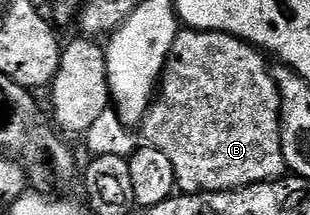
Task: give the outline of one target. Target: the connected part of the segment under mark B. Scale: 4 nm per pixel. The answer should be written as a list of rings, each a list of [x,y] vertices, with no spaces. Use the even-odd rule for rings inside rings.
[[[182,28],[178,32],[175,43],[171,47],[169,57],[165,60],[165,72],[161,74],[159,92],[155,100],[149,106],[143,122],[145,137],[152,148],[163,151],[167,159],[171,159],[171,167],[175,167],[175,179],[177,189],[183,193],[218,193],[228,189],[243,189],[248,185],[257,185],[260,181],[275,181],[278,177],[284,177],[287,166],[283,159],[283,143],[281,142],[281,96],[277,90],[277,78],[265,66],[265,61],[254,46],[249,42],[233,37],[229,33],[216,33],[215,31],[199,31],[198,29]]]

